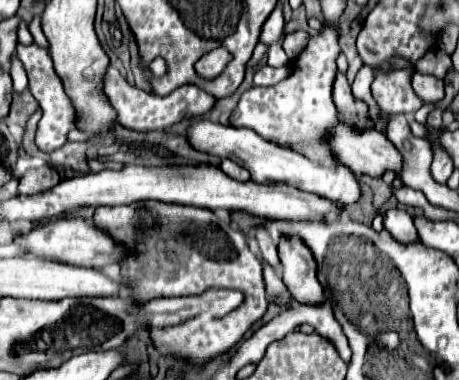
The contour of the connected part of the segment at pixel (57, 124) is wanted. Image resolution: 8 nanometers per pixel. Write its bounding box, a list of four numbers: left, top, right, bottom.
[16,44,76,152]

